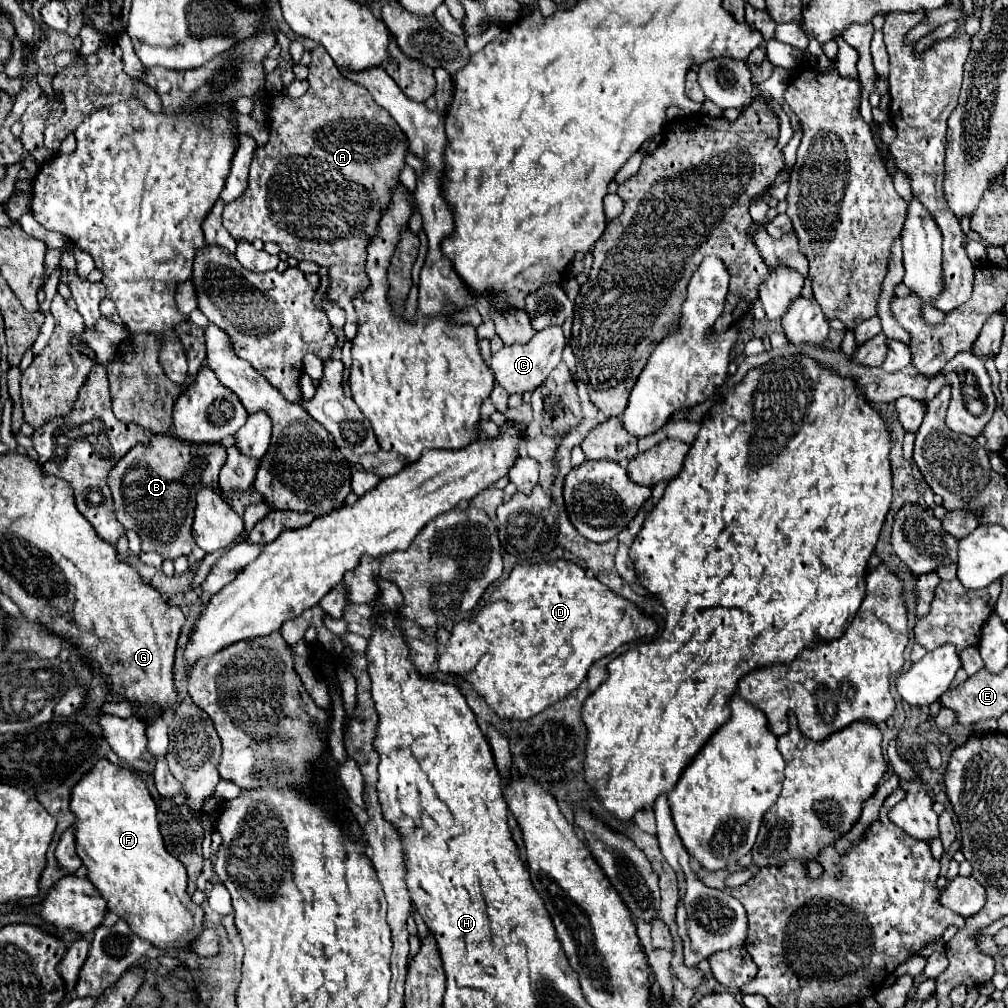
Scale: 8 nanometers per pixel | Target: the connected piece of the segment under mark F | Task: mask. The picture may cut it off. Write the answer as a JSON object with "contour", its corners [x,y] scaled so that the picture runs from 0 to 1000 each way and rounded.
{"contour":[[[98,753],[94,761],[70,783],[70,807],[74,809],[74,842],[86,860],[88,874],[116,906],[140,930],[162,943],[184,941],[201,922],[201,902],[186,886],[186,864],[178,852],[166,846],[158,826],[156,801],[144,775],[128,761],[116,761]]]}

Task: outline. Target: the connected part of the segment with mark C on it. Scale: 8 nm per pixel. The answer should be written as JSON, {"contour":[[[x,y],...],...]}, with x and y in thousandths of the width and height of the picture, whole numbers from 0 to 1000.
{"contour":[[[547,322],[547,324],[541,324],[539,328],[531,328],[529,336],[523,338],[521,342],[507,342],[507,344],[501,342],[493,350],[489,350],[485,358],[487,366],[491,368],[491,378],[499,382],[505,392],[533,386],[543,376],[543,372],[557,360],[557,350],[561,342],[563,342],[563,336],[555,322]]]}

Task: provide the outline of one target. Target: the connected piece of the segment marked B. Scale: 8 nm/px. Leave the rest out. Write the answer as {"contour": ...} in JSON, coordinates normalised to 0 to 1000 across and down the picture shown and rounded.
{"contour":[[[172,430],[166,432],[150,432],[148,441],[134,441],[108,469],[108,483],[114,495],[114,511],[124,525],[136,525],[142,535],[142,549],[154,547],[162,555],[174,555],[178,551],[188,551],[191,541],[189,519],[193,507],[193,493],[197,483],[215,481],[217,467],[223,461],[225,449],[219,439],[215,441],[184,441],[184,438],[176,438]]]}

